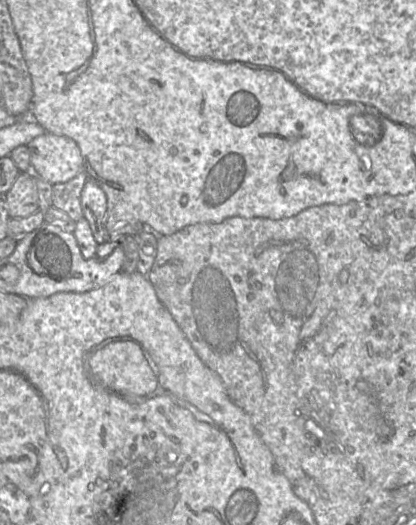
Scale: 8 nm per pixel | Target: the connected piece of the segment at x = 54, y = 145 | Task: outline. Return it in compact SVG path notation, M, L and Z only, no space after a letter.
M45 132L27 146L31 172L52 185L67 182L84 171L80 148L71 138Z

